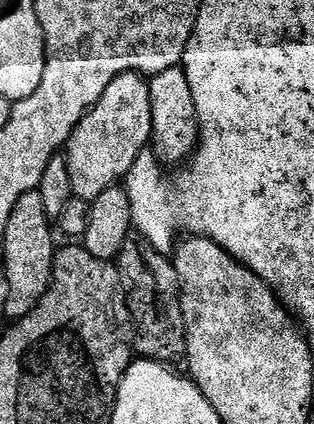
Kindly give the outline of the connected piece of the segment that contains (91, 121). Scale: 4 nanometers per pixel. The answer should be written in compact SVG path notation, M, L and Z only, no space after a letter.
M123 73L102 91L95 107L80 120L70 135L66 152L66 167L70 167L70 187L73 197L91 203L102 191L117 188L128 176L134 159L142 155L152 139L152 112L148 81L139 73Z

